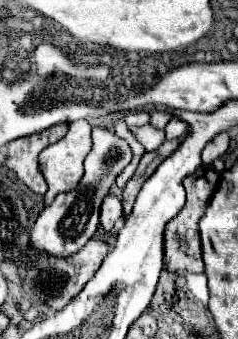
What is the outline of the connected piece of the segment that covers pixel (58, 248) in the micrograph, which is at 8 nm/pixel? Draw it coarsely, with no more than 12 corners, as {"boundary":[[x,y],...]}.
{"boundary":[[95,127],[77,191],[43,209],[31,243],[57,257],[97,231],[99,207],[133,153]]}

